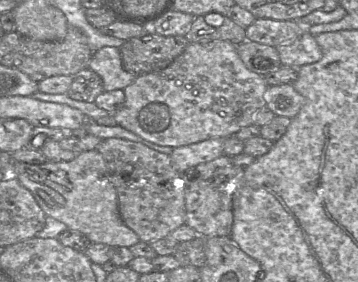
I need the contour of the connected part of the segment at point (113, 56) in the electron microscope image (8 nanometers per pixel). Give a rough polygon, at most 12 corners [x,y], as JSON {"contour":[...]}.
{"contour":[[119,48],[96,51],[88,68],[104,91],[124,90],[137,76],[124,70]]}

